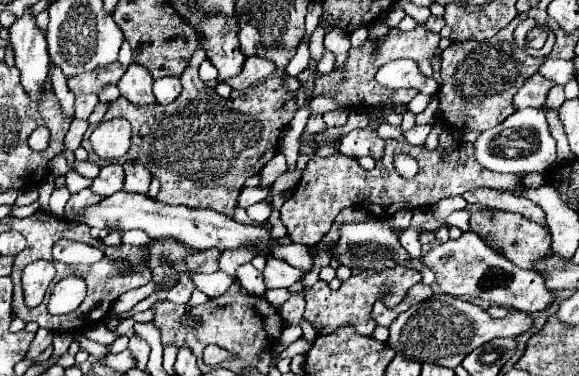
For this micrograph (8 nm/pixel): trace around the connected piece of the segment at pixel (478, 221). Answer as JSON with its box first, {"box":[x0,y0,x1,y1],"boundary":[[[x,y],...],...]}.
{"box":[471,209,551,269],"boundary":[[[485,209],[471,215],[471,231],[485,237],[489,243],[497,245],[497,251],[505,255],[509,261],[513,261],[519,267],[535,269],[535,263],[539,259],[547,257],[547,251],[551,251],[551,231],[543,225],[537,225],[529,221],[527,217],[519,213],[507,213],[507,211],[495,211]]]}

